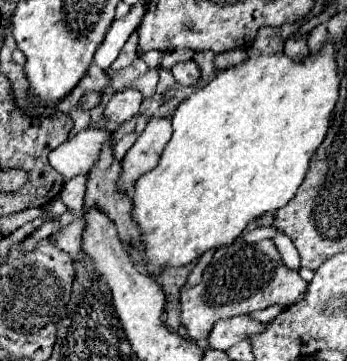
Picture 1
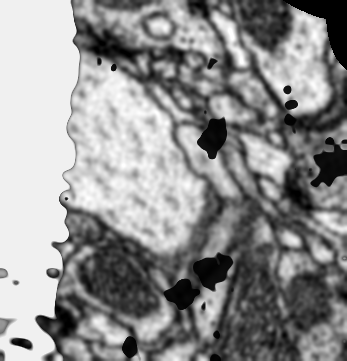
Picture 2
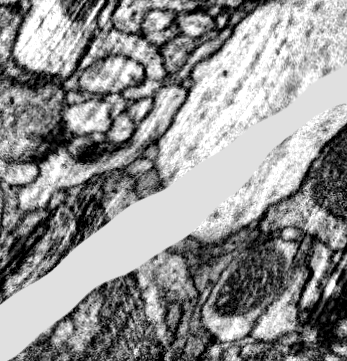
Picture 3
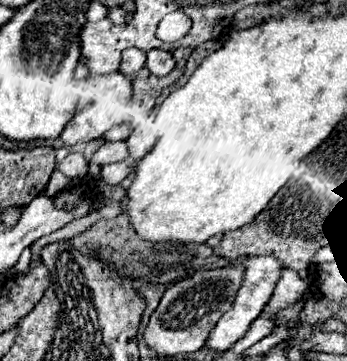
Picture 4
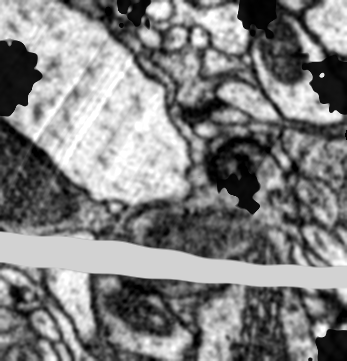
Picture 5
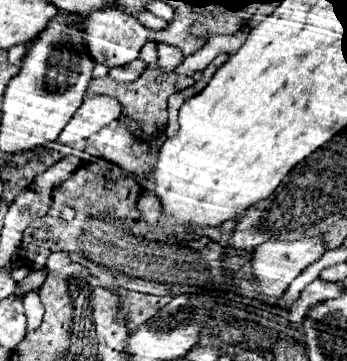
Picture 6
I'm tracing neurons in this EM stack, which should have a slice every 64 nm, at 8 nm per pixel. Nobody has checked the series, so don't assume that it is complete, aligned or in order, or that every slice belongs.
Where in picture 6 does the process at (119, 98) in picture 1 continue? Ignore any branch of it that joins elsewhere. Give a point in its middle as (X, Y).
(96, 112)

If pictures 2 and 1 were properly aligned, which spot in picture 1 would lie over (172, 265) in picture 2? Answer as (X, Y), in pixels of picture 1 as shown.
(174, 265)

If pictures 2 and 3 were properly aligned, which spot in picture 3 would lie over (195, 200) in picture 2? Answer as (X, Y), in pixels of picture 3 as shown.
(163, 159)

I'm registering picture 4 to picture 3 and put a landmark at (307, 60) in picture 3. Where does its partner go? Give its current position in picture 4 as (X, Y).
(286, 111)

